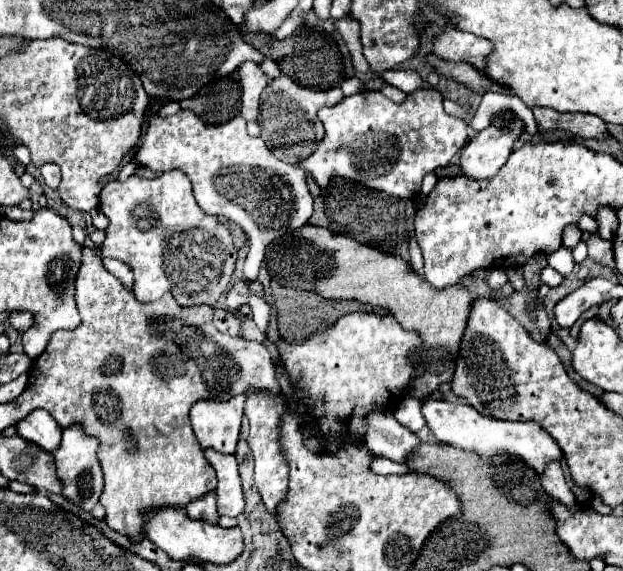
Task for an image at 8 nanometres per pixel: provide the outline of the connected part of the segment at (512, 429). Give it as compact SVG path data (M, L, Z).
M431 395L423 399L421 411L427 427L437 437L437 441L461 447L465 451L475 451L483 461L489 461L493 455L499 453L519 455L527 465L531 465L541 475L541 471L547 467L547 461L561 461L563 457L557 441L553 441L551 435L547 435L547 431L533 421L519 423L519 421L501 421L501 419L485 417L467 403L451 403L451 401L435 399Z

